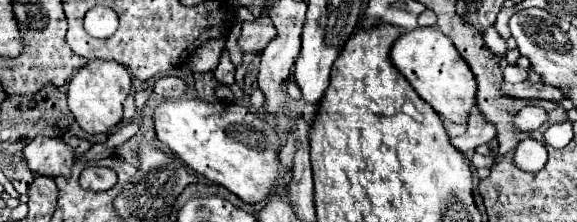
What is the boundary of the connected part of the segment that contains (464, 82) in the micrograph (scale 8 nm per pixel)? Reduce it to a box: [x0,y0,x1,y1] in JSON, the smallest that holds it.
[390,27,476,123]

